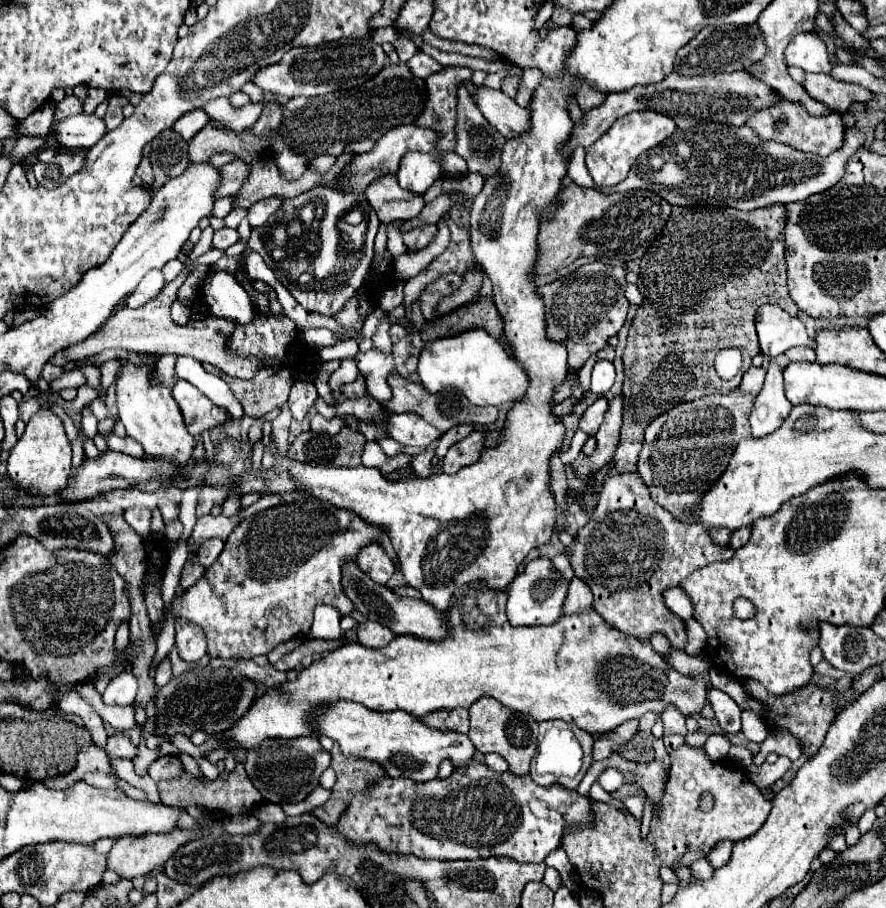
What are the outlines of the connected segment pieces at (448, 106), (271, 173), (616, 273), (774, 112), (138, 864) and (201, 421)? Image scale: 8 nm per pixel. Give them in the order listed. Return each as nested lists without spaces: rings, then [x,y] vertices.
[[[442,67],[426,79],[428,105],[416,119],[416,125],[442,133],[440,151],[454,151],[454,119],[456,119],[456,87],[462,79],[472,77],[470,67]]]
[[[342,153],[342,155],[336,159],[336,163],[334,163],[324,175],[320,175],[314,167],[308,167],[306,173],[304,173],[298,181],[288,181],[288,179],[284,179],[284,175],[280,175],[280,169],[276,167],[276,161],[274,161],[272,157],[268,157],[268,159],[266,159],[266,157],[264,157],[264,159],[258,159],[258,161],[252,163],[252,175],[250,175],[248,183],[246,183],[246,185],[242,187],[242,191],[236,195],[238,201],[236,201],[234,207],[244,207],[244,209],[248,209],[252,203],[256,203],[256,201],[260,201],[260,199],[266,199],[266,197],[272,197],[272,195],[296,197],[296,195],[300,195],[300,193],[304,193],[304,191],[308,191],[308,189],[314,189],[314,187],[318,187],[318,185],[334,187],[334,185],[340,181],[340,177],[342,177],[344,167],[348,167],[348,163],[352,163],[354,157],[356,157],[356,153]]]
[[[596,261],[540,287],[540,295],[546,303],[548,335],[566,343],[570,371],[580,369],[592,353],[598,353],[602,347],[606,347],[606,339],[616,335],[618,329],[624,325],[630,305],[624,297],[624,277],[626,269],[610,267]]]
[[[784,97],[774,107],[754,113],[746,121],[746,125],[752,127],[752,131],[756,131],[756,135],[760,135],[760,139],[764,139],[764,141],[778,141],[778,143],[790,145],[794,149],[800,149],[806,153],[816,153],[816,155],[828,155],[828,153],[836,151],[842,145],[842,137],[844,137],[844,125],[842,125],[842,119],[838,113],[832,113],[826,119],[816,119],[816,117],[810,117],[798,103],[788,101]]]
[[[176,829],[170,835],[146,835],[132,839],[120,837],[108,853],[108,871],[114,871],[126,879],[148,875],[152,869],[162,867],[180,845],[192,839],[196,839],[196,835],[184,829]]]
[[[178,379],[172,387],[172,395],[184,415],[184,423],[190,435],[200,437],[204,431],[226,425],[228,411],[224,407],[212,405],[210,399],[188,381]]]

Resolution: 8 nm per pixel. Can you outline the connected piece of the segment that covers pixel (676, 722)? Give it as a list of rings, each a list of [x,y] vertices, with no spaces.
[[[666,707],[664,713],[660,715],[660,719],[664,721],[664,731],[666,735],[670,733],[680,733],[686,735],[686,723],[684,723],[684,715],[680,715],[680,711],[676,711],[676,707]]]

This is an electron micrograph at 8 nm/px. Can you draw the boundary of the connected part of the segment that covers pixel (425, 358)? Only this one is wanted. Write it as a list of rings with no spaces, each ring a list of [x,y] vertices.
[[[484,329],[462,331],[460,335],[440,337],[432,343],[426,343],[418,357],[418,377],[426,391],[440,393],[452,387],[476,407],[498,407],[502,403],[516,401],[528,387],[524,369],[506,353],[500,339],[490,337]]]

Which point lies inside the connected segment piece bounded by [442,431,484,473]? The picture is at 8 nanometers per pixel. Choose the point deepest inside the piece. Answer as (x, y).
(465, 451)

